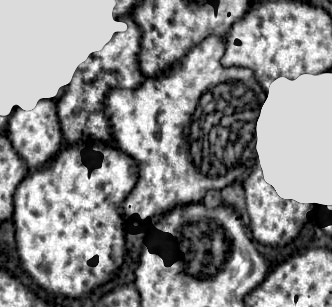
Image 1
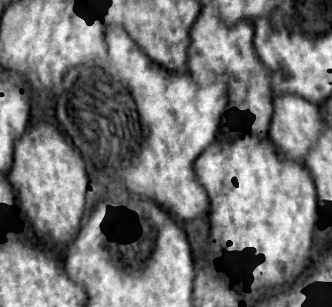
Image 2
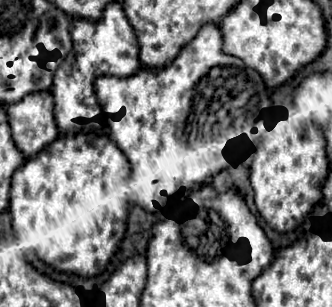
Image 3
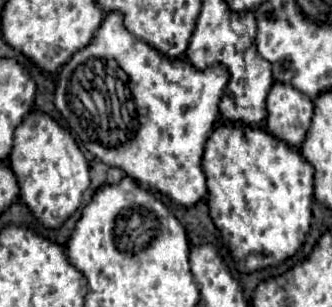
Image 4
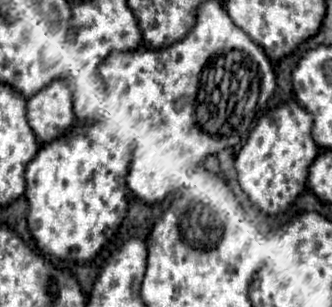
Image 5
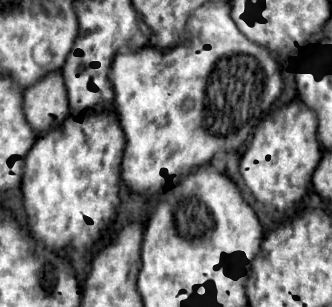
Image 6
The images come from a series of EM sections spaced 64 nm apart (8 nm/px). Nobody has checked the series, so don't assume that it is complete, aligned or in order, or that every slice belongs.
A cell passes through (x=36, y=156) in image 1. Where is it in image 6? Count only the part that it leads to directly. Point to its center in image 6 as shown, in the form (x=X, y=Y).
(x=46, y=102)

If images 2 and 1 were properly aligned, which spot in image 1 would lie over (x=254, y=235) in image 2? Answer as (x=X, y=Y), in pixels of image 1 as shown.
(x=77, y=235)

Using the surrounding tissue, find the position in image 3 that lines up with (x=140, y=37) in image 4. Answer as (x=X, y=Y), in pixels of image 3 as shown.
(x=184, y=40)

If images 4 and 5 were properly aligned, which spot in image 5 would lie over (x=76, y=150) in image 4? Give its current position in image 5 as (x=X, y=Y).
(x=250, y=145)

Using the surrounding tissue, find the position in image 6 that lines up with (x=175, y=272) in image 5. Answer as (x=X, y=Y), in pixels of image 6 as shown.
(x=170, y=267)

